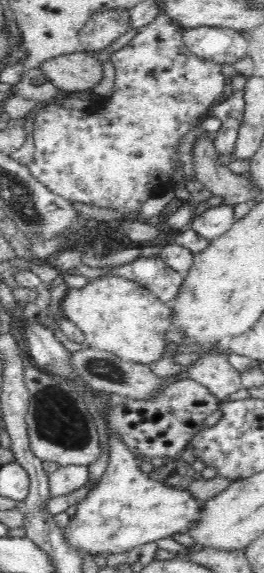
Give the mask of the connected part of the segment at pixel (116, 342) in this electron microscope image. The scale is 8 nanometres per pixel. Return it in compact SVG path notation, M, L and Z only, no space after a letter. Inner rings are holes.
M111 275L91 279L83 289L69 289L61 307L66 319L75 323L83 332L83 344L86 347L108 351L121 359L145 365L161 359L165 353L167 333L172 329L171 308L137 282Z

